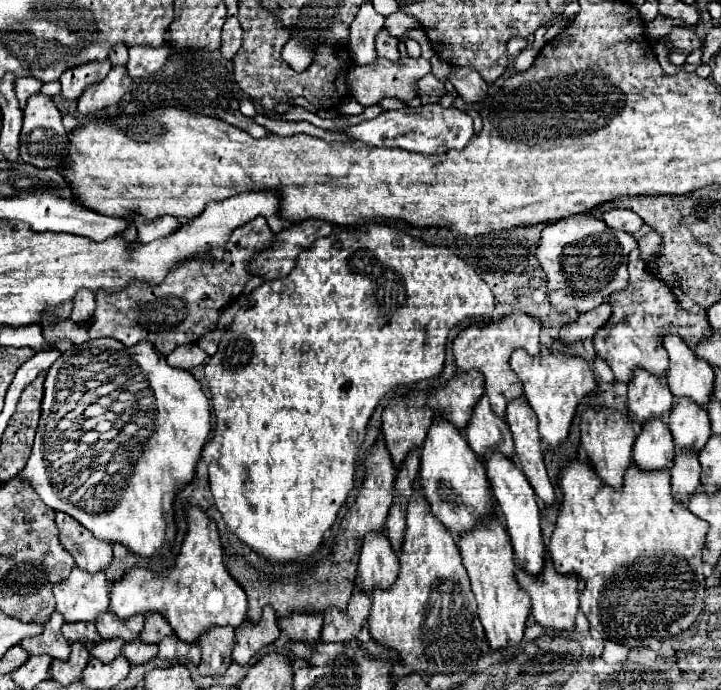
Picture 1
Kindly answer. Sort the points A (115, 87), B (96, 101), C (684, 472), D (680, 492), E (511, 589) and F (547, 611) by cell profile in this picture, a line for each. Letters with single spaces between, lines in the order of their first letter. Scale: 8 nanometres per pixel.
A B
C D
E
F

